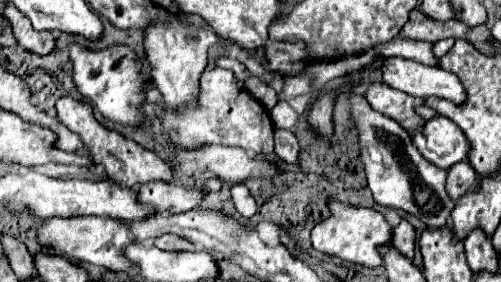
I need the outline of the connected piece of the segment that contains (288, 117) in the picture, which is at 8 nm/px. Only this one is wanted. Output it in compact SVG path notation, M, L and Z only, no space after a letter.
M278 102L272 110L270 110L272 122L276 128L292 128L296 122L296 112L286 104L286 102Z

